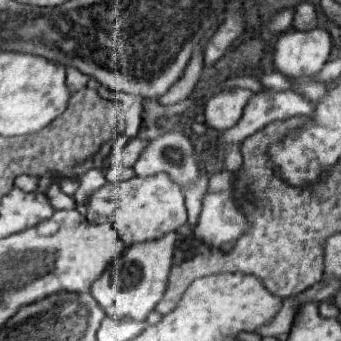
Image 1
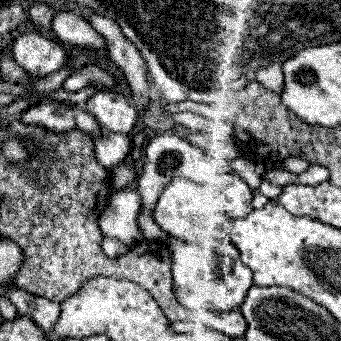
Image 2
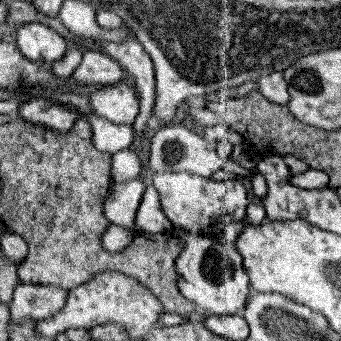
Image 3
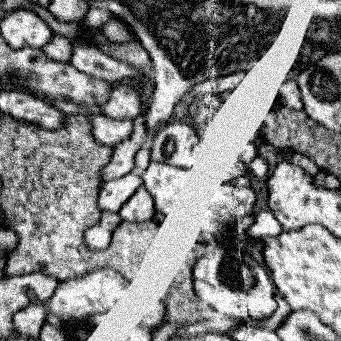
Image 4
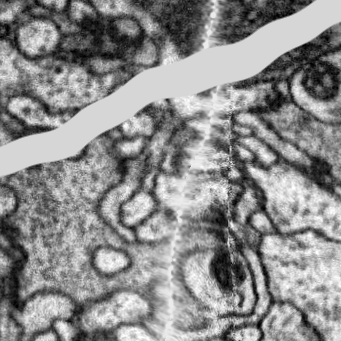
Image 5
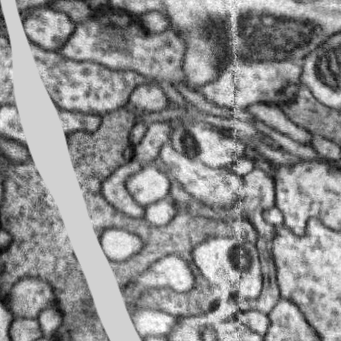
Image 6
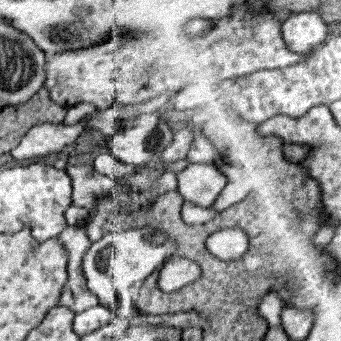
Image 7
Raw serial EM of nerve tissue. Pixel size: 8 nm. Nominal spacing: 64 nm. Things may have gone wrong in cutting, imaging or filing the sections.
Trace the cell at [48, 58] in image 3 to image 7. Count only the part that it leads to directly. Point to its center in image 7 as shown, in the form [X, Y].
[302, 32]

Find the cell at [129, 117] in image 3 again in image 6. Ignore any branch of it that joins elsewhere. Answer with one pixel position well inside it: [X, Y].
[146, 98]

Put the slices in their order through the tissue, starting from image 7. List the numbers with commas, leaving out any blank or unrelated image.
7, 6, 5, 4, 3, 2, 1

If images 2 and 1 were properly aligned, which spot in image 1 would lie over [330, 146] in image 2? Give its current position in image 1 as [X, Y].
[11, 153]

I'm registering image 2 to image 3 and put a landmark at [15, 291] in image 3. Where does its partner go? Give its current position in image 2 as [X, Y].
[14, 298]

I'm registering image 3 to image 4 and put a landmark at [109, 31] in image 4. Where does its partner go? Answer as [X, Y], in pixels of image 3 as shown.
[118, 36]

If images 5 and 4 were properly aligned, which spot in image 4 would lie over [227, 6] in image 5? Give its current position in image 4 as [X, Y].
[225, 25]

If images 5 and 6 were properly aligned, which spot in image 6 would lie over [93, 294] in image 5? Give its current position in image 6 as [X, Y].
[78, 286]

